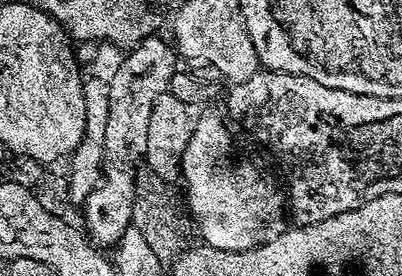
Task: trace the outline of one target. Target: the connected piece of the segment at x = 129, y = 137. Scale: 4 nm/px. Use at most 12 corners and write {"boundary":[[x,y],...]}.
{"boundary":[[160,34],[108,80],[102,183],[84,199],[97,246],[130,231],[154,102],[178,53]]}

